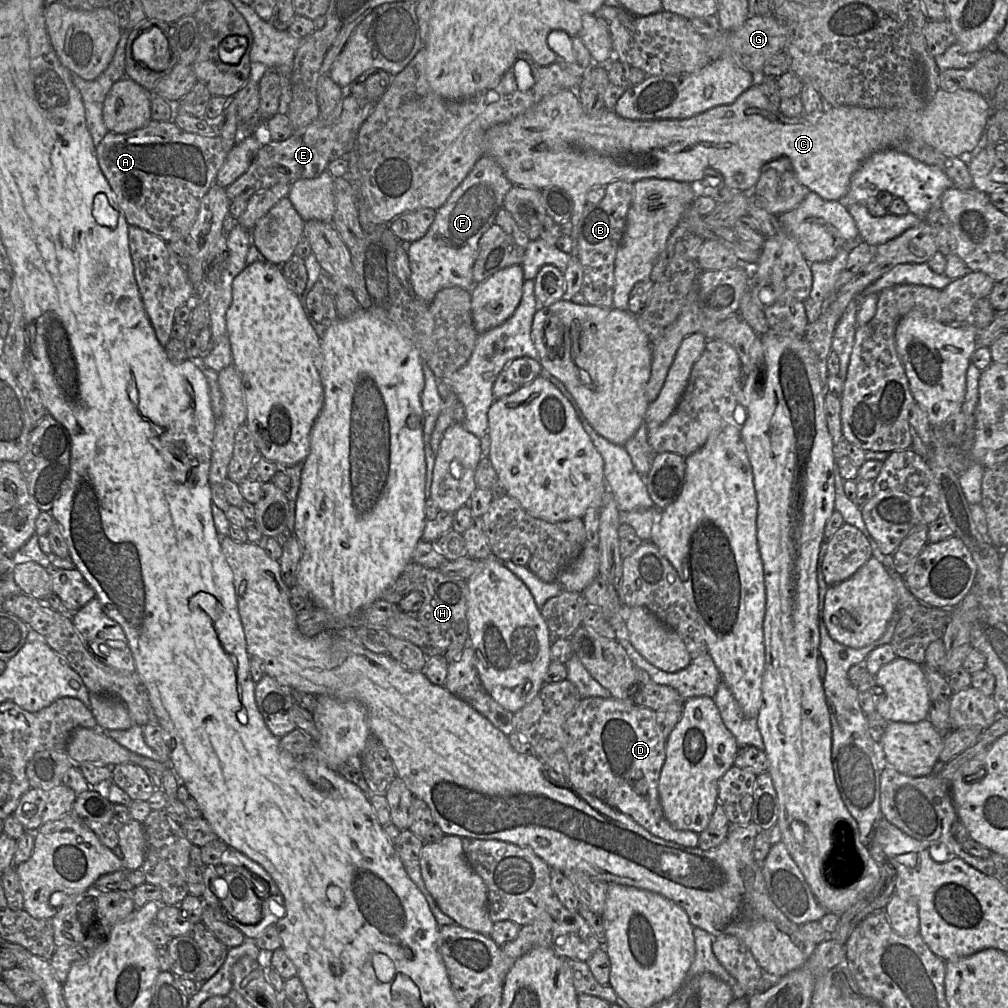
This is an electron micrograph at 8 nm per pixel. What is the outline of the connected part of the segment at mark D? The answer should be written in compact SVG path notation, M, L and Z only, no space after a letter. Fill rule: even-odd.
M583 698L566 720L562 751L570 765L568 781L575 788L629 815L656 837L698 847L699 834L674 829L661 807L658 785L666 758L666 740L658 730L654 710L636 705L632 698Z

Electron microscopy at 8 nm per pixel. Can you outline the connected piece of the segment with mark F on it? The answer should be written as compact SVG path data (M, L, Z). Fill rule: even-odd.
M483 155L476 162L447 201L436 210L427 233L407 245L410 281L417 297L430 303L440 290L455 286L471 292L475 285L472 269L479 240L495 224L496 215L504 207L504 198L512 187L492 157Z

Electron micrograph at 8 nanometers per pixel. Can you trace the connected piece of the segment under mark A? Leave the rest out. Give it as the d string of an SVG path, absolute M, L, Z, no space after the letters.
M151 119L146 126L128 133L108 131L96 146L96 156L127 223L171 242L185 240L202 198L235 144L219 136L186 132L172 120Z

